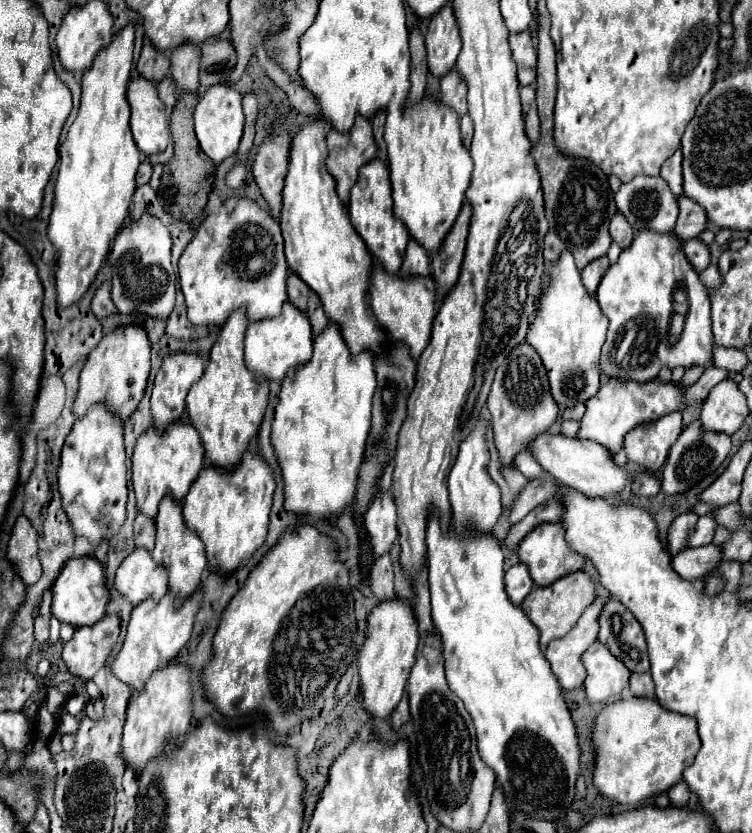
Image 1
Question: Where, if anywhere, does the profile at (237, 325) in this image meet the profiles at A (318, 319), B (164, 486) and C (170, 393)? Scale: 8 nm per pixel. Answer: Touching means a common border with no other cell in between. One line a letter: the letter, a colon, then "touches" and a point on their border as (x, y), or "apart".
A: apart
B: touches (199, 437)
C: touches (191, 387)

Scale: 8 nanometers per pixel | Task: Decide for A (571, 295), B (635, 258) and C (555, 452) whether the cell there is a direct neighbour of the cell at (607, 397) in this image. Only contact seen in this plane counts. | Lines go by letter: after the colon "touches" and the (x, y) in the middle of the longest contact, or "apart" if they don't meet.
A: touches (595, 393)
B: touches (631, 380)
C: touches (596, 442)

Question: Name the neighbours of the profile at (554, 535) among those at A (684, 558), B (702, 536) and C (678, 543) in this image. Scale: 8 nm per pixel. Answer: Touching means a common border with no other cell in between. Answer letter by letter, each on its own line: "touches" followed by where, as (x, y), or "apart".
A: apart
B: apart
C: apart

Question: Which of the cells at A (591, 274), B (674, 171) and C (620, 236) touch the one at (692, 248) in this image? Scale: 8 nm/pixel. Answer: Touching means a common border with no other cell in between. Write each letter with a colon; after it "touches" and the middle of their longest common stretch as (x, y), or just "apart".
A: apart
B: apart
C: apart

